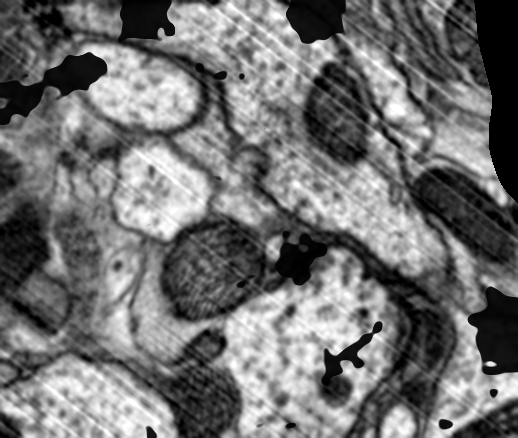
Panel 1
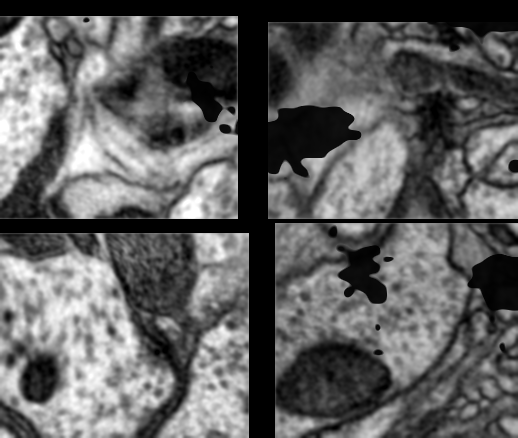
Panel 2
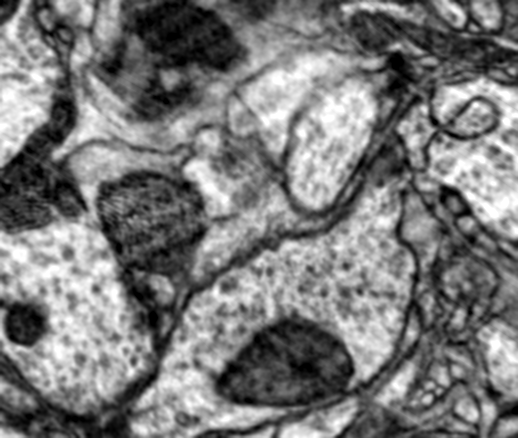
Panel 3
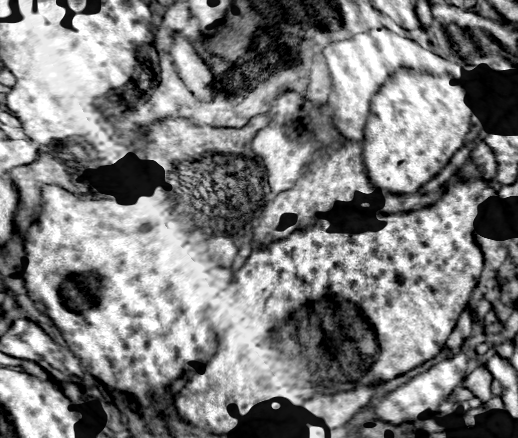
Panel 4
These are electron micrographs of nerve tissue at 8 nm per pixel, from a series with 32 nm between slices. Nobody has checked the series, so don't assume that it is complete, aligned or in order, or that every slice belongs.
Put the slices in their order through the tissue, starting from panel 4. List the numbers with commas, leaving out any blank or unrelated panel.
4, 3, 2, 1

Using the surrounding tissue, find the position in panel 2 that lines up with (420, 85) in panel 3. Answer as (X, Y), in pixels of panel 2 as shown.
(455, 128)

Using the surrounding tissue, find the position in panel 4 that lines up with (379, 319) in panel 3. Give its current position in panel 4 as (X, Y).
(427, 314)

